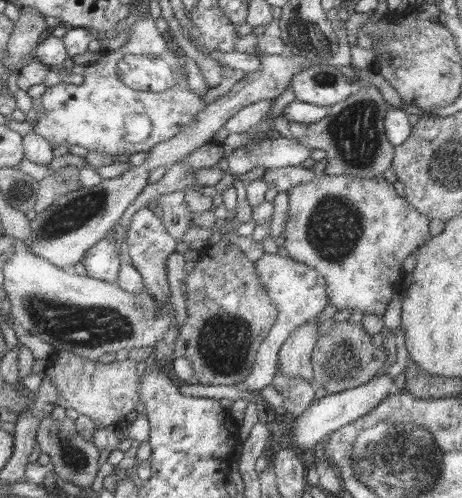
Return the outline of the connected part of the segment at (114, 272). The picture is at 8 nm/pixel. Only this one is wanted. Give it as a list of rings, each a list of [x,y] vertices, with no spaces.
[[[113,230],[96,243],[81,260],[86,270],[86,275],[102,282],[112,282],[117,280],[122,260],[120,250],[113,239]]]

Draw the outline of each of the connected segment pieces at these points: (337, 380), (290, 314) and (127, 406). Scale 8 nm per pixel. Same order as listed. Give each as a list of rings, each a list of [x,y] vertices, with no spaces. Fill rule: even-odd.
[[[349,321],[337,322],[333,328],[322,335],[316,342],[311,355],[314,379],[312,384],[318,388],[322,387],[330,394],[346,391],[347,389],[364,385],[373,380],[374,374],[384,366],[386,354],[384,346],[374,346],[370,334],[366,334],[359,324]]]
[[[264,253],[258,259],[257,275],[261,283],[265,286],[266,292],[273,300],[273,304],[280,310],[277,323],[274,324],[268,338],[261,345],[261,351],[257,352],[257,360],[253,366],[253,371],[246,380],[242,380],[238,385],[242,390],[258,393],[272,383],[276,366],[278,365],[279,351],[290,334],[306,322],[316,319],[323,312],[328,304],[329,294],[326,286],[326,279],[317,269],[310,268],[309,265],[302,264],[290,257],[282,257],[278,253]]]
[[[62,351],[54,354],[50,366],[45,368],[43,376],[52,379],[58,387],[57,404],[64,408],[74,408],[80,415],[89,416],[98,426],[104,428],[117,425],[129,412],[135,410],[139,402],[139,376],[136,362],[125,360],[102,364],[90,361],[82,356]]]

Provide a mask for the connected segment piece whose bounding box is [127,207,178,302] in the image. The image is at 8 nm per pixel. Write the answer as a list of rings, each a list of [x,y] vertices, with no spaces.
[[[146,207],[137,211],[130,221],[127,232],[128,254],[131,256],[133,266],[143,276],[145,290],[158,302],[168,301],[170,296],[169,282],[166,274],[166,259],[176,250],[178,240],[166,232],[160,218],[154,216]]]

